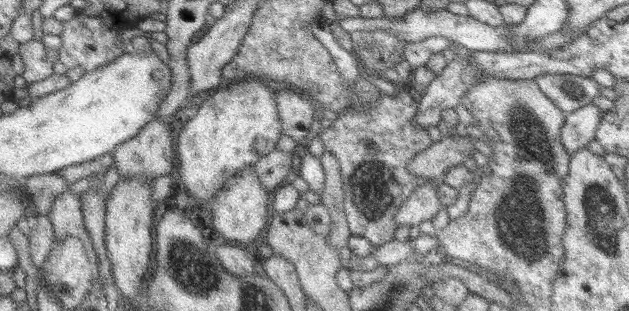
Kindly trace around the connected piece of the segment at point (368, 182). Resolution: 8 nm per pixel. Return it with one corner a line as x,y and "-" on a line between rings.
402,82
395,83
395,94
381,94
368,106
364,106
360,99
341,110
331,122
331,126
319,132
323,151
331,153
339,165
339,175
343,188
343,213
348,230
352,235
359,235
367,239
372,247
381,245
393,238
396,225
395,213
401,203
407,199
409,193
417,188
419,180
407,172
407,163
417,155
417,152
427,149
432,143
427,131
417,128
412,123
417,109
416,96

